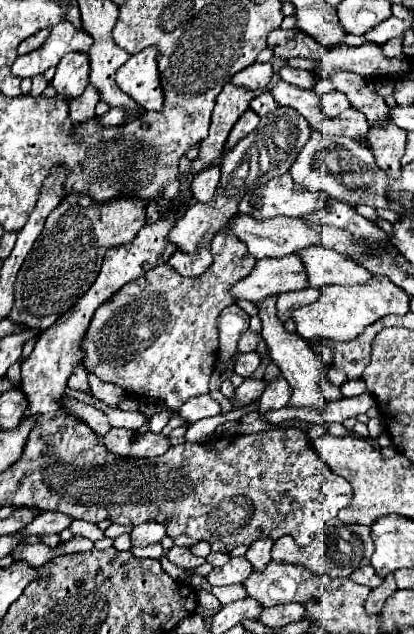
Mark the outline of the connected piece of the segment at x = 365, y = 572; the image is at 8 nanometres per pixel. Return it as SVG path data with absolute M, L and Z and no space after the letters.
M368 565L364 569L358 569L356 573L352 573L352 581L362 583L362 585L370 585L370 587L378 587L382 583L382 579L376 575L376 571L374 571L372 565Z

